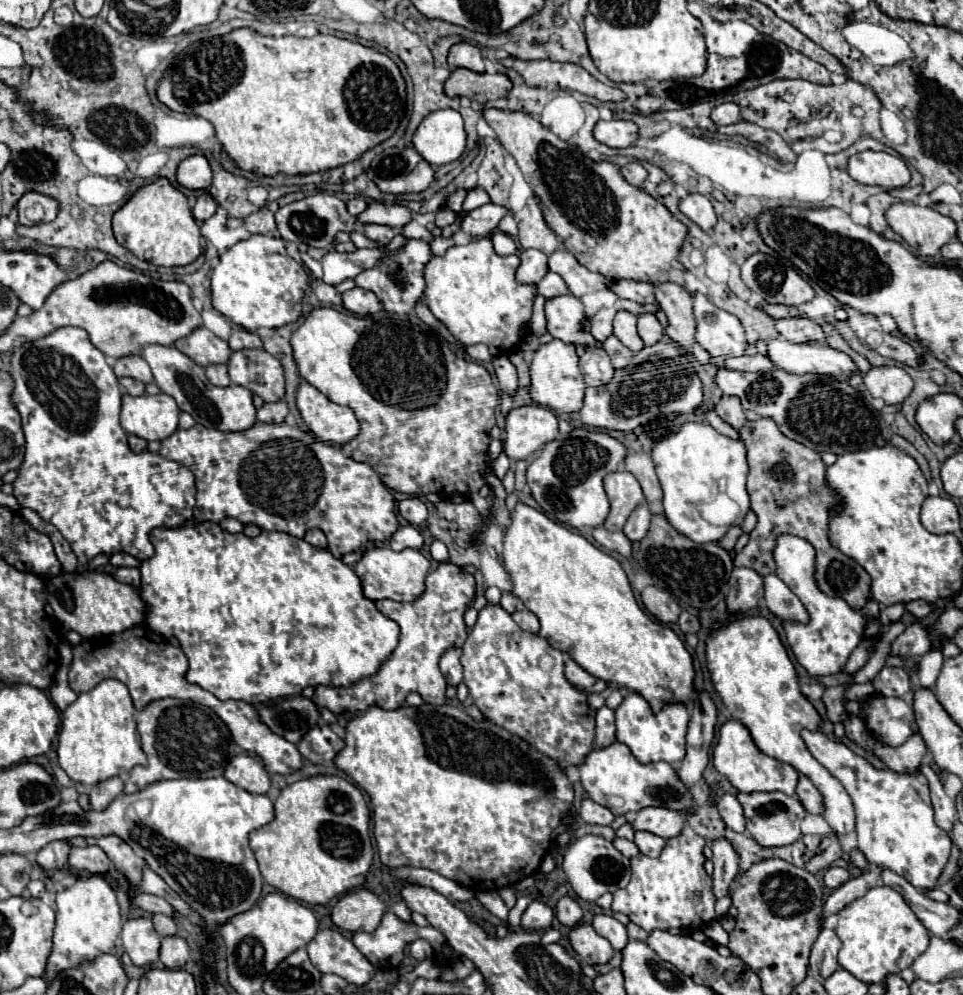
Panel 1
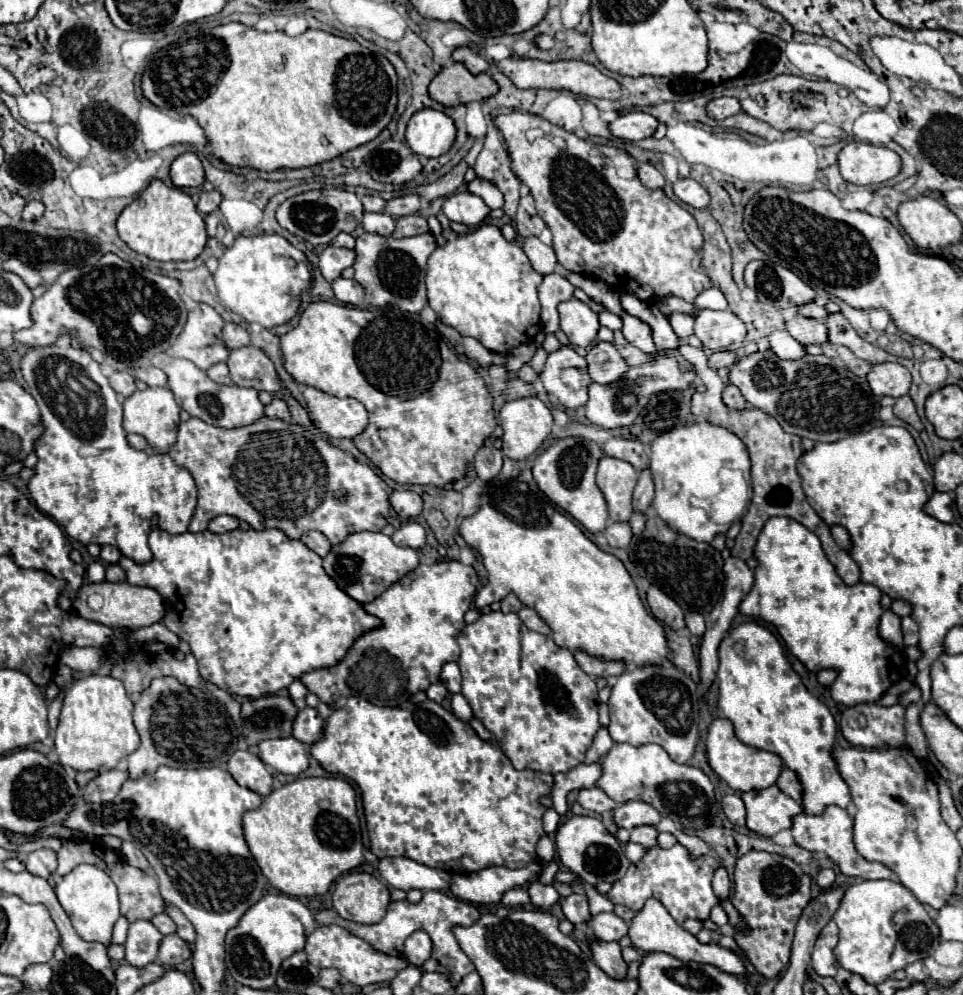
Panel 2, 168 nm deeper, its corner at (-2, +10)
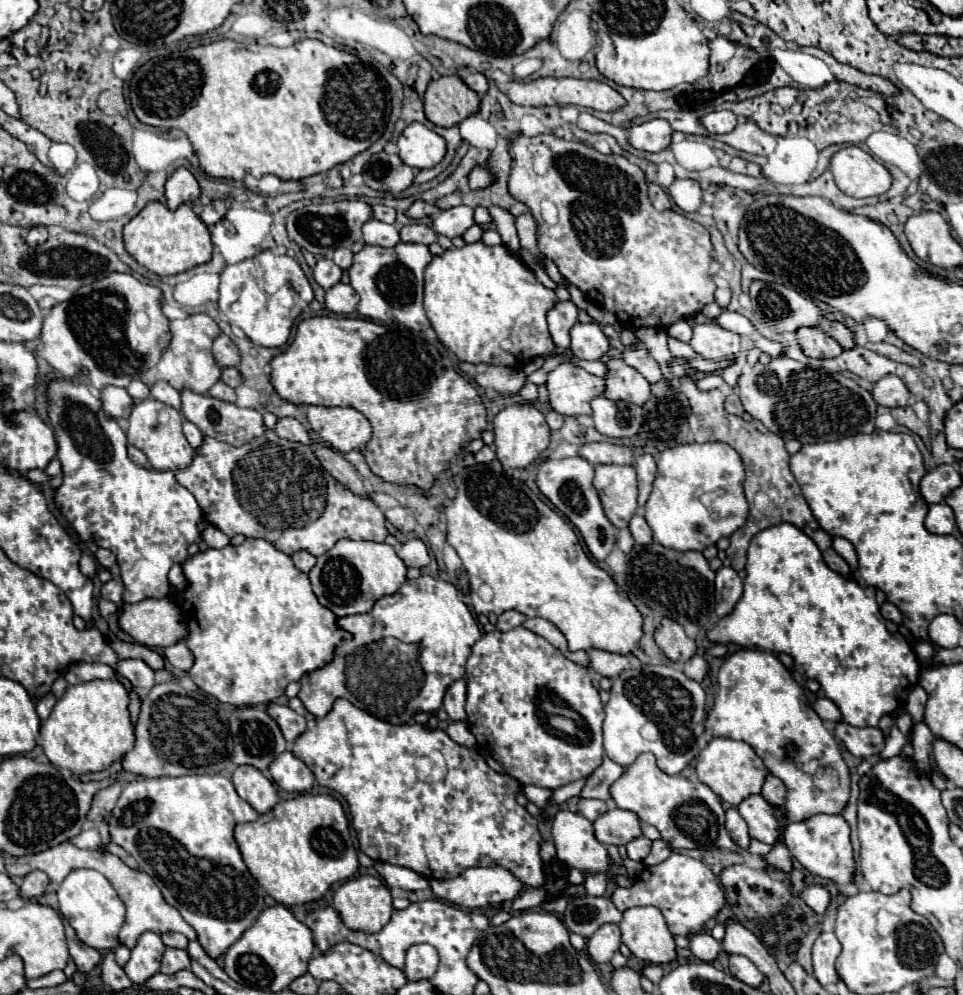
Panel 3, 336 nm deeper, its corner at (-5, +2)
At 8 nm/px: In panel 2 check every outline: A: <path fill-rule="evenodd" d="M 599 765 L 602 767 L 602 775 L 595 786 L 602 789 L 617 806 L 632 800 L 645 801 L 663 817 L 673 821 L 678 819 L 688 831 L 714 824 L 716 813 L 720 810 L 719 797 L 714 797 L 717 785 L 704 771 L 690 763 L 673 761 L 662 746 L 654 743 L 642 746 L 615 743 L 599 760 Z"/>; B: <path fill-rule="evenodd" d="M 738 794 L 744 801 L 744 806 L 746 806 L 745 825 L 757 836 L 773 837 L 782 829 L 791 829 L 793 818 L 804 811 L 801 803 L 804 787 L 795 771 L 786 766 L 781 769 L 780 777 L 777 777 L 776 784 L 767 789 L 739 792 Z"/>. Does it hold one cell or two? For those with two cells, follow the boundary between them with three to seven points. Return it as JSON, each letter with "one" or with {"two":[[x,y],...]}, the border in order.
{"A":"one","B":{"two":[[774,784],[783,792],[800,801]]}}

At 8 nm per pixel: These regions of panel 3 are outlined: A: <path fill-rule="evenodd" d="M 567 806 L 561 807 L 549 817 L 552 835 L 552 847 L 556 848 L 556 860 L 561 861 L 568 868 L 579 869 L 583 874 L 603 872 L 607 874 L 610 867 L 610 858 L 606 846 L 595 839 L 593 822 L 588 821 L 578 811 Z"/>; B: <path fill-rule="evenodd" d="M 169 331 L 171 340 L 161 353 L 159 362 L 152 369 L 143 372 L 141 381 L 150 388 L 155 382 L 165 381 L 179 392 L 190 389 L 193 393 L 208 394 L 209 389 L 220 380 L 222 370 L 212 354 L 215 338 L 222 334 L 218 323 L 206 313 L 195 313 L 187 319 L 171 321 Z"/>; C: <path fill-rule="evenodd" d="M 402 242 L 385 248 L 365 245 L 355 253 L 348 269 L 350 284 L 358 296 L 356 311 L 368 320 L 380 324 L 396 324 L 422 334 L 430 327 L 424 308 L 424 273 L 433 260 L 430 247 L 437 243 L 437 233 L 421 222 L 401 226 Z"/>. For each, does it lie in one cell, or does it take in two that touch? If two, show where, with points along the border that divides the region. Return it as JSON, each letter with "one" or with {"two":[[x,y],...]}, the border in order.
{"A":"one","B":"one","C":{"two":[[402,242],[415,242],[430,246]]}}

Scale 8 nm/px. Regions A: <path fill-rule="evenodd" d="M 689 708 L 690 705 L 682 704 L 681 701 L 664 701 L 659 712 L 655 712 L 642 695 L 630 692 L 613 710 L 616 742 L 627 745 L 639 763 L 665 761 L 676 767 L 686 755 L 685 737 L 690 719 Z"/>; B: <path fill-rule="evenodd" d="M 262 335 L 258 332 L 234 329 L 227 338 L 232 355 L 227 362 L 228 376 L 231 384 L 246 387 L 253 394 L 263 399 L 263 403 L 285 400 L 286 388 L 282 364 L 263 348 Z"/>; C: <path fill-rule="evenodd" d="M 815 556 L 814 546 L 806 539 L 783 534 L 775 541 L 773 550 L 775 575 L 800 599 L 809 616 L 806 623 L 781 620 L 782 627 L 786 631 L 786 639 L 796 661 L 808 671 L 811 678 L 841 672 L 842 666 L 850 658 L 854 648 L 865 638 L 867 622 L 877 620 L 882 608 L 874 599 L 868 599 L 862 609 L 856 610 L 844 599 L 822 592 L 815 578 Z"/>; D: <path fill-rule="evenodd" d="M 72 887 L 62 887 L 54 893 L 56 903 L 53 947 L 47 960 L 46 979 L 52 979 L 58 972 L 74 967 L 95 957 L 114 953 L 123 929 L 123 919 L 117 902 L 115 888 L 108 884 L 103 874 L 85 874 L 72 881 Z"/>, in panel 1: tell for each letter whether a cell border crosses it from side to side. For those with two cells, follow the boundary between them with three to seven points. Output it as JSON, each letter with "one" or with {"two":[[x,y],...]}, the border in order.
{"A":"one","B":{"two":[[263,348],[242,348],[233,352]]},"C":"one","D":"one"}

